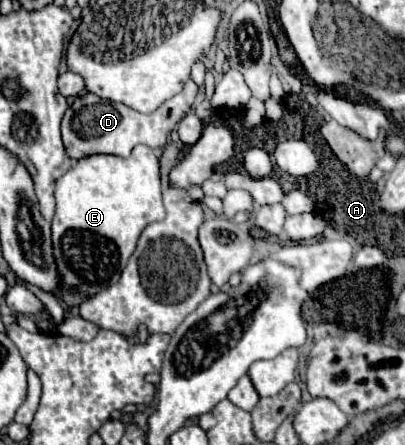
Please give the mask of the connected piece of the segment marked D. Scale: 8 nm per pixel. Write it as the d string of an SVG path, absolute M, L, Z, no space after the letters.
M189 80L177 96L163 102L153 114L141 114L121 102L109 102L99 98L97 94L83 92L81 96L75 96L73 104L67 108L61 120L63 146L73 160L81 160L93 154L113 154L127 158L137 144L145 144L149 148L165 148L171 130L187 112L191 112L195 98L197 86Z

